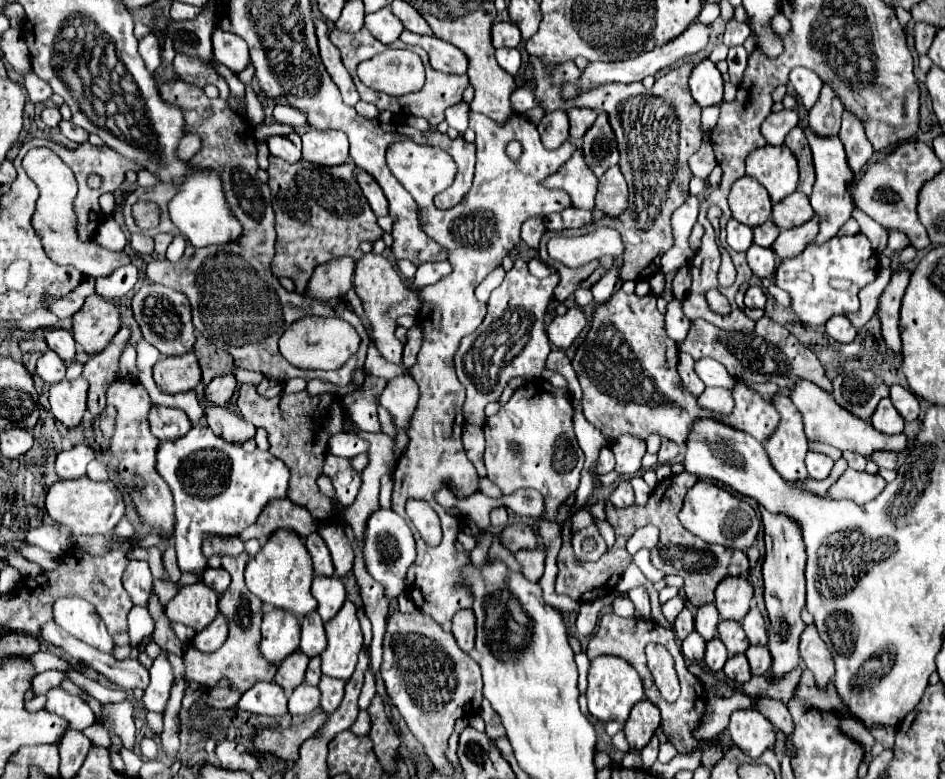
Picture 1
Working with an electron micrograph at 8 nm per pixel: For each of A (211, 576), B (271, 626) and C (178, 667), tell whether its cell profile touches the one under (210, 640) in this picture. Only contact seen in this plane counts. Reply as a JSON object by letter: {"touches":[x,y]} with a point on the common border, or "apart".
{"A":"apart","B":"apart","C":"apart"}

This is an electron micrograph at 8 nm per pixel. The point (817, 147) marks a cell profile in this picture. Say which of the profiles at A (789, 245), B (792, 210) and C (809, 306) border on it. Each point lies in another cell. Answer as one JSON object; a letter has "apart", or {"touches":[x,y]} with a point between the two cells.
{"A":{"touches":[819,225]},"B":{"touches":[811,205]},"C":{"touches":[824,241]}}

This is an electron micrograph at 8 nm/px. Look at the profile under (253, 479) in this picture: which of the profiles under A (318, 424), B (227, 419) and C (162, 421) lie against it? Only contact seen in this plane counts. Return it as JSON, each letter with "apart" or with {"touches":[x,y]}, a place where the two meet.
{"A":{"touches":[286,466]},"B":{"touches":[222,437]},"C":{"touches":[178,437]}}

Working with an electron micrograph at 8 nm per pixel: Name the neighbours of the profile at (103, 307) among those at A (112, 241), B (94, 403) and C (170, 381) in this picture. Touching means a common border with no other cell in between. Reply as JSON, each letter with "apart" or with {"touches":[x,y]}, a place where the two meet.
{"A":"apart","B":{"touches":[108,343]},"C":"apart"}

